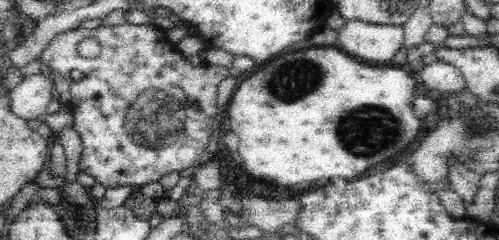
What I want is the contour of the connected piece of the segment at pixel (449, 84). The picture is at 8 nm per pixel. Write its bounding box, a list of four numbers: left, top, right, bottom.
[419,61,466,96]

